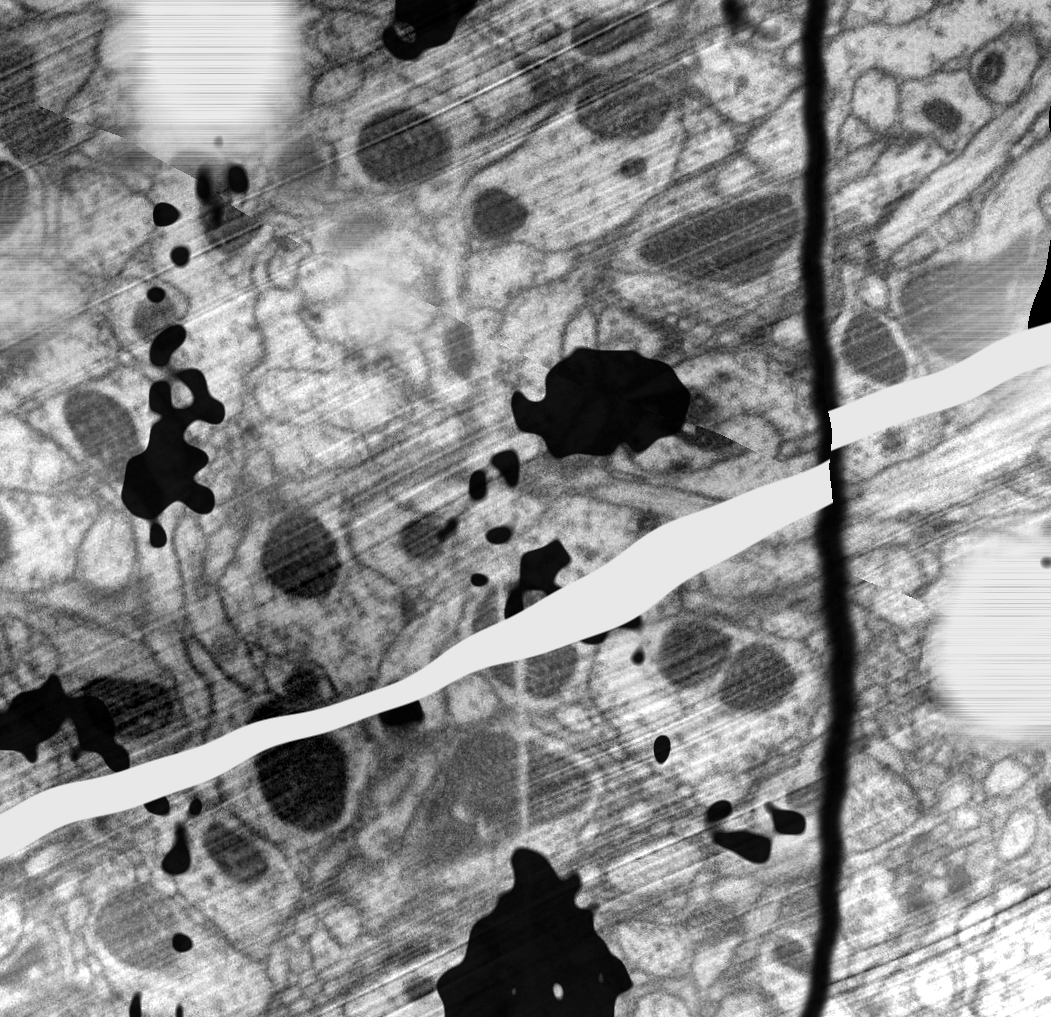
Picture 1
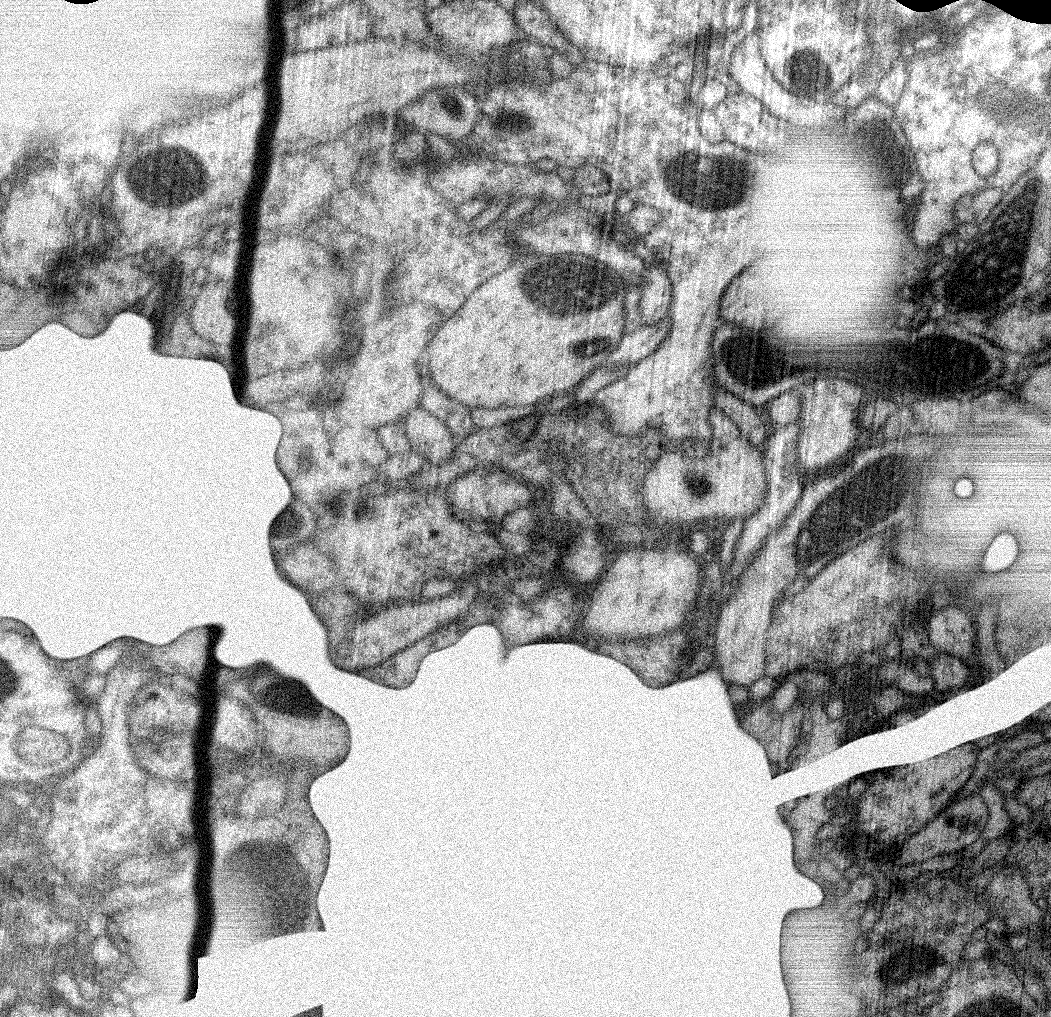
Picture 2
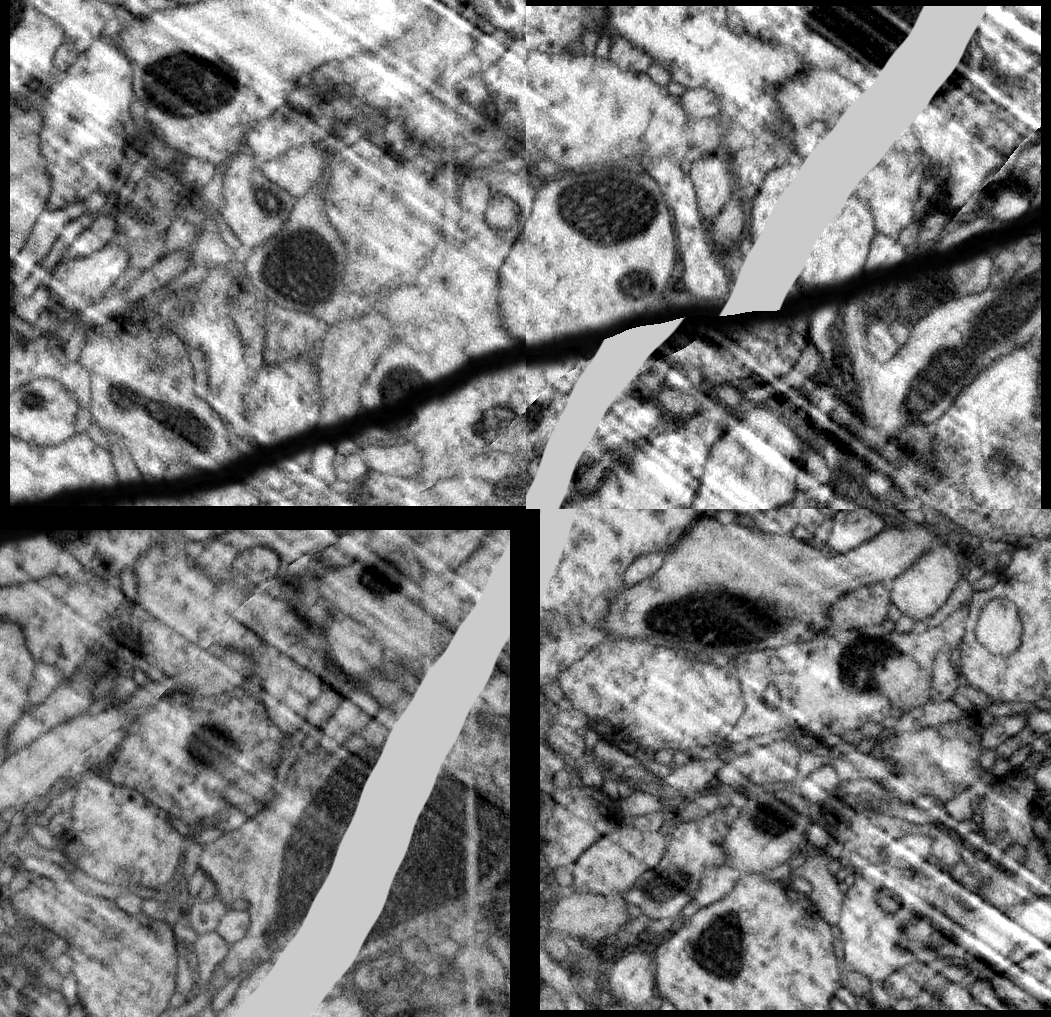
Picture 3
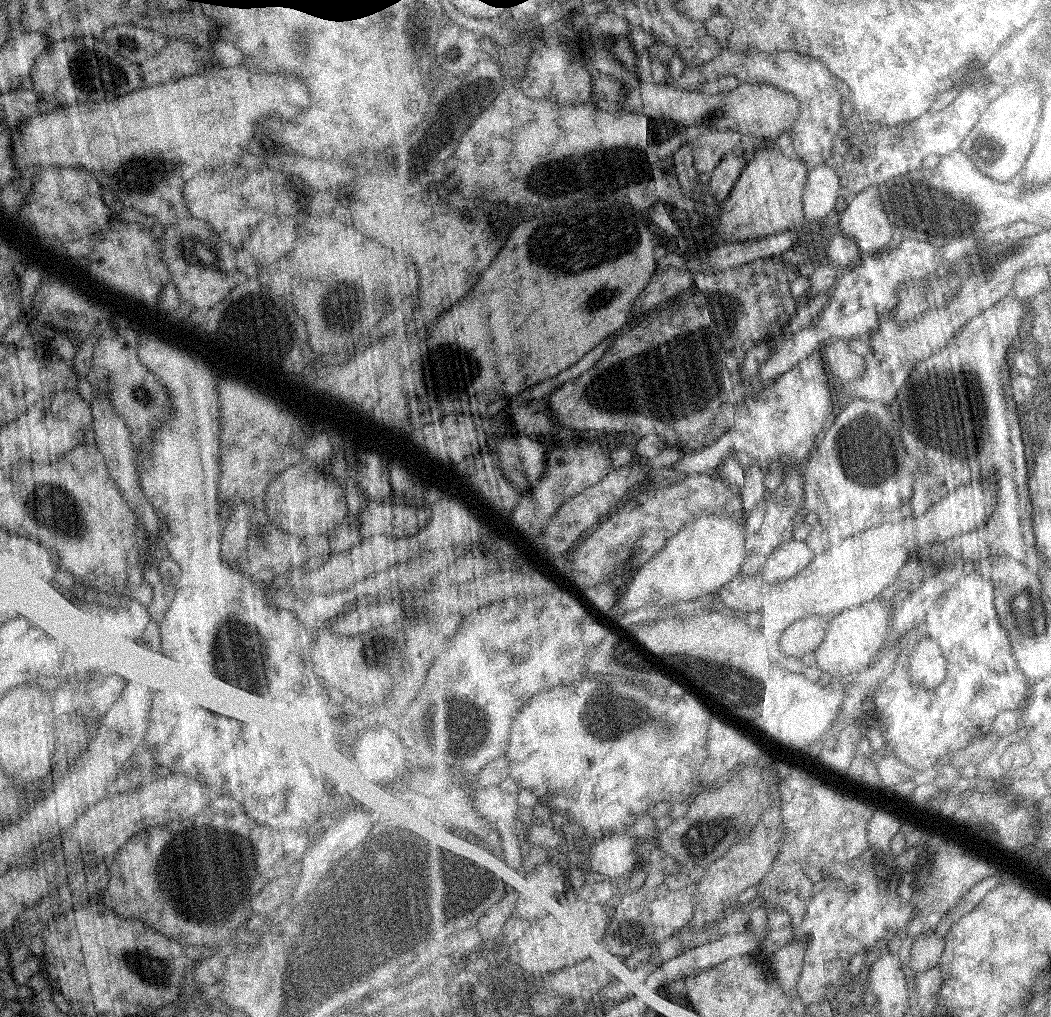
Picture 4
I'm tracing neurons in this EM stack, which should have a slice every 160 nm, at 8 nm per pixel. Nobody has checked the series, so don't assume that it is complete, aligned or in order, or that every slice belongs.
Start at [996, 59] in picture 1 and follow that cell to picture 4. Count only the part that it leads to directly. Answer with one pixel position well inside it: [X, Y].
[1000, 146]

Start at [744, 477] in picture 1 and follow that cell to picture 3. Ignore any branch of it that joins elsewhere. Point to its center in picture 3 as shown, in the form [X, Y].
[756, 468]

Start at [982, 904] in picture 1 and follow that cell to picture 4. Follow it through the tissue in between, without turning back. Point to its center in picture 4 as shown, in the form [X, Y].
[927, 952]

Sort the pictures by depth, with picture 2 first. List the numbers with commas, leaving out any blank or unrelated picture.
2, 3, 4, 1

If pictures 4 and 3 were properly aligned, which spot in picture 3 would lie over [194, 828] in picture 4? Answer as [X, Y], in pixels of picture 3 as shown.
[206, 714]

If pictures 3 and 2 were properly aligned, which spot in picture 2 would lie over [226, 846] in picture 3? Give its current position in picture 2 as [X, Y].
[147, 927]

